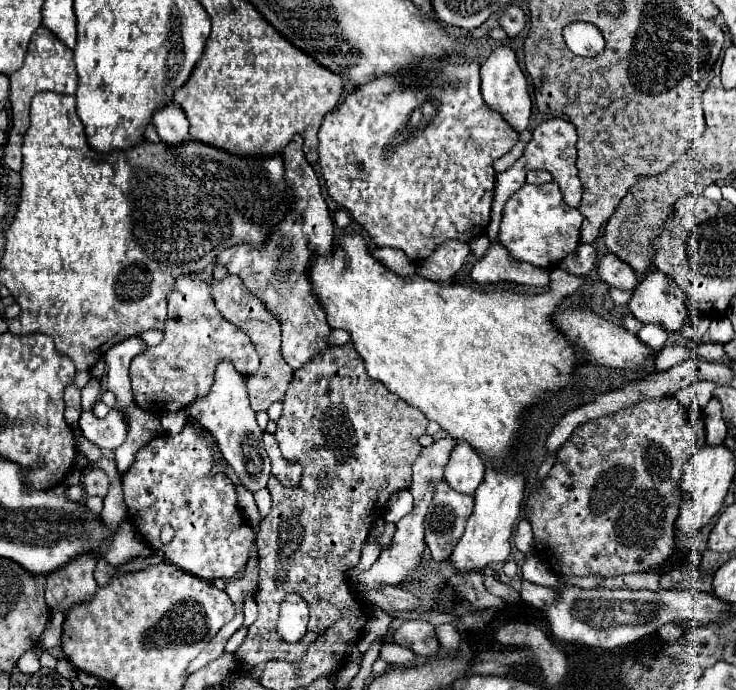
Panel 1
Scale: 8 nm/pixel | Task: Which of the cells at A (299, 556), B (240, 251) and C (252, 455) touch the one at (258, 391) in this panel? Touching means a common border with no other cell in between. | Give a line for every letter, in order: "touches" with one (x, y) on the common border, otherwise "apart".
A: touches (288, 385)
B: touches (269, 313)
C: touches (247, 395)

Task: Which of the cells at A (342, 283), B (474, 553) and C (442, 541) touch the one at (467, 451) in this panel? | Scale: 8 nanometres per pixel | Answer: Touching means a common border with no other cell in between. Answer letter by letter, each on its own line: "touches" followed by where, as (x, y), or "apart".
A: touches (470, 445)
B: touches (481, 482)
C: touches (457, 490)

